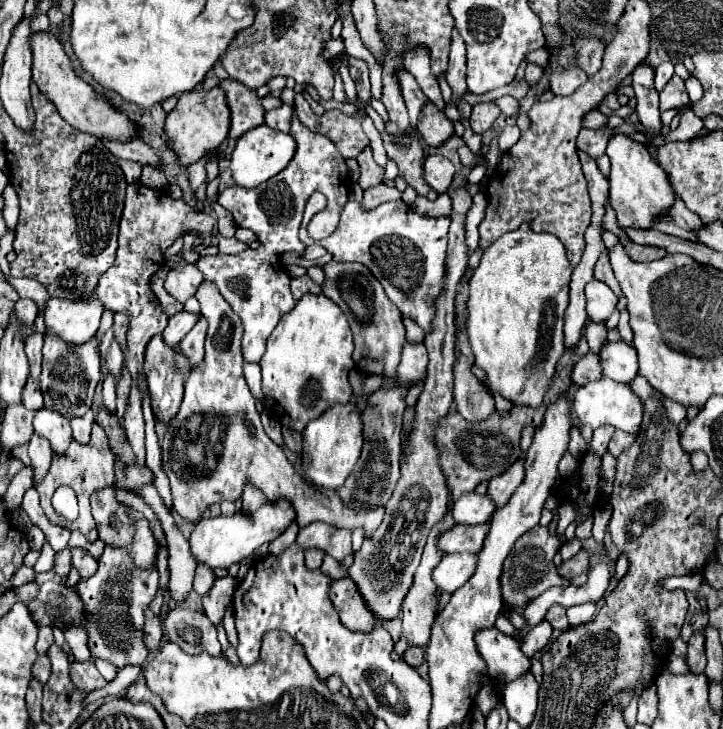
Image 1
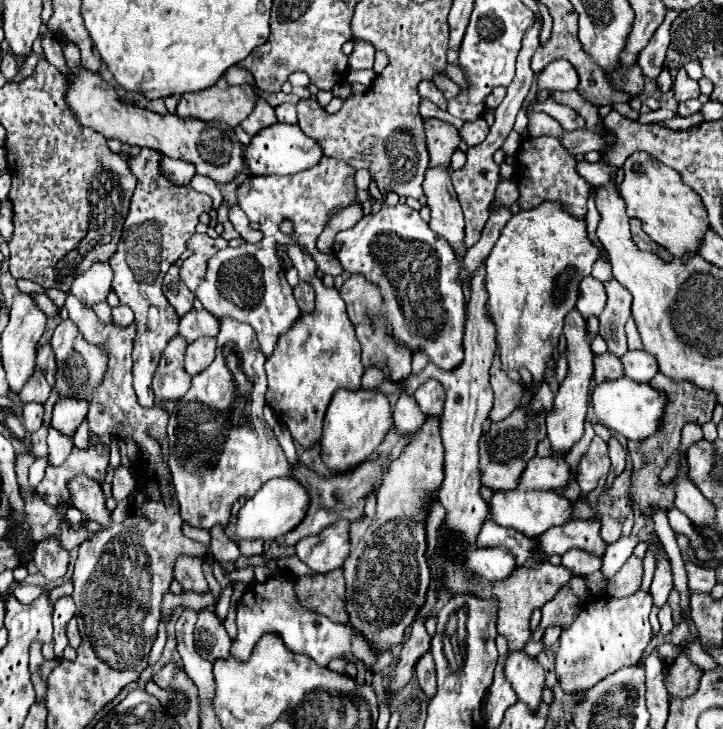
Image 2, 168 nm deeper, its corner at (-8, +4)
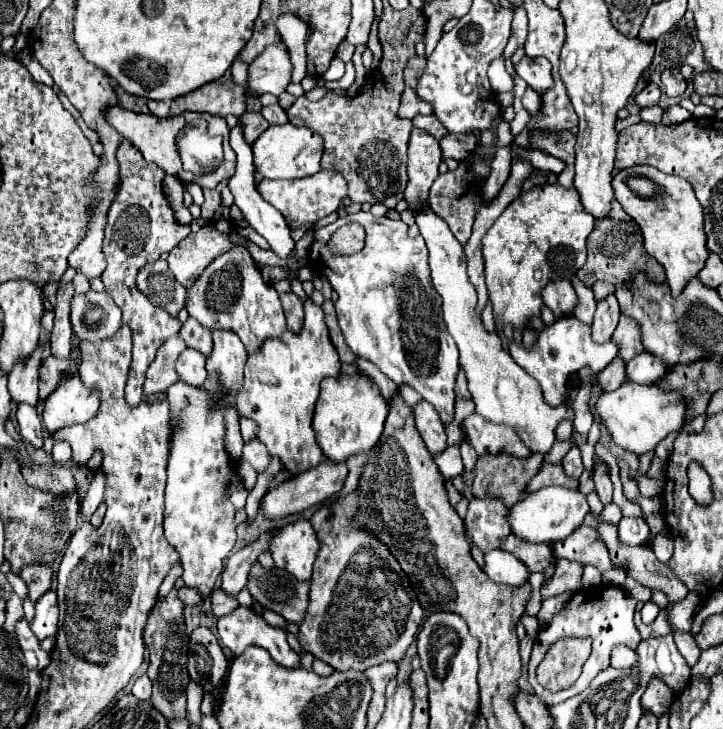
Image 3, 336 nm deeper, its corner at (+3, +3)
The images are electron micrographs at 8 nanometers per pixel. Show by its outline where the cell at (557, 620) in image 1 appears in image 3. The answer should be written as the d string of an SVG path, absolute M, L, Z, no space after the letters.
M557 560L555 566L555 574L549 582L543 584L541 592L543 598L549 596L557 596L563 592L577 592L581 590L581 576L583 576L583 566L581 562L573 562L573 560Z

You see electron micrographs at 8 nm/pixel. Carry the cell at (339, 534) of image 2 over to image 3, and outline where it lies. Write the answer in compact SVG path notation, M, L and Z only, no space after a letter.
M297 520L279 528L269 540L269 552L275 568L287 570L299 582L311 578L317 550L319 542L313 526L307 520Z

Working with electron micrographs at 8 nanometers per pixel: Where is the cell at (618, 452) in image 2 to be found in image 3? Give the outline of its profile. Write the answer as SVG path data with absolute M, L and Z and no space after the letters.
M597 466L595 472L593 472L593 478L595 478L595 492L597 496L601 498L603 506L607 506L611 502L611 494L613 494L613 484L609 480L609 474L605 470L605 466Z

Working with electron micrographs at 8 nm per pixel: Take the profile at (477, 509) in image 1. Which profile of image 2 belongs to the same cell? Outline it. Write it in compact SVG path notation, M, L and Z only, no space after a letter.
M504 491L504 493L494 493L488 501L488 519L500 523L502 527L512 527L526 537L538 537L546 529L554 525L562 525L570 521L572 513L572 503L562 497L558 491Z

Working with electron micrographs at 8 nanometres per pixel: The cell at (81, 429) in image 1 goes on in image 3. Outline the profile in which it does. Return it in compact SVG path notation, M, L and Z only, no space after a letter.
M55 442L51 454L53 454L55 462L67 462L67 460L71 460L71 446L67 442Z

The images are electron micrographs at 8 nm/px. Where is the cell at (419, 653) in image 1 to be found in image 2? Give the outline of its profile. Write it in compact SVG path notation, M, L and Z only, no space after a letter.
M424 653L420 657L420 661L416 663L416 673L418 673L418 681L424 689L424 693L428 697L432 697L436 693L436 671L434 671L434 661L432 661L432 653Z

